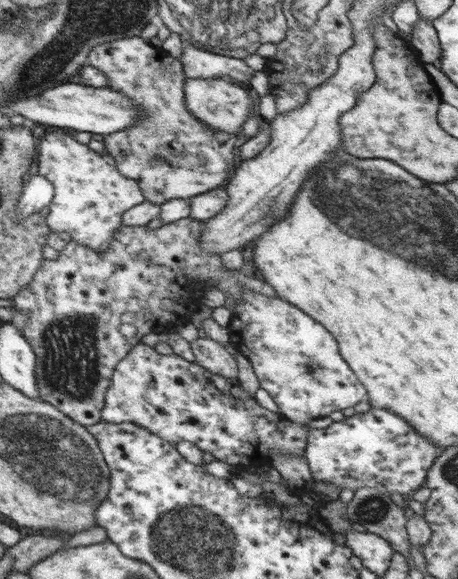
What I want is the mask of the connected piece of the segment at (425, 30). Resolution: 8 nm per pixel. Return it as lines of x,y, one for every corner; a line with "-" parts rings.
420,18
418,24
412,31
410,43
421,54
424,64
431,63
434,67
440,69
440,59
442,59
442,46
436,33
436,28
432,22

